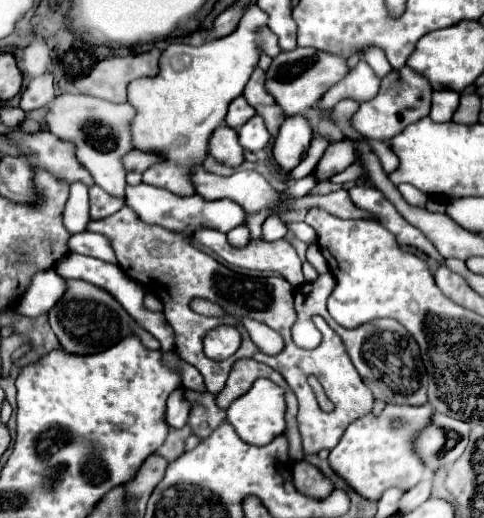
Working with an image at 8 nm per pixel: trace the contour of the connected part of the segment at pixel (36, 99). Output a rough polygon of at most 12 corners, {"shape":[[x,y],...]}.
{"shape":[[37,76],[21,96],[21,110],[43,108],[53,98],[53,76]]}

